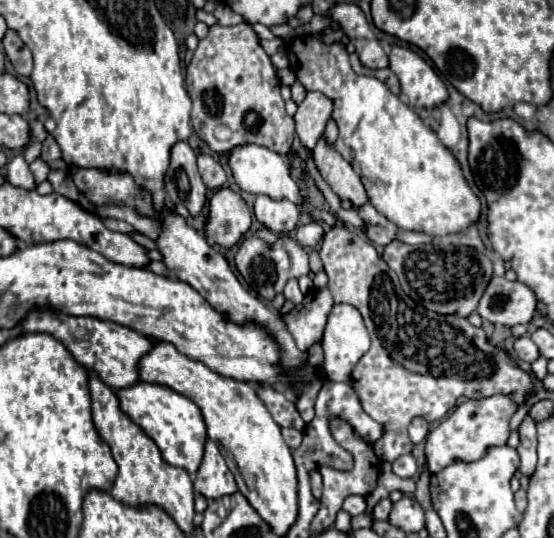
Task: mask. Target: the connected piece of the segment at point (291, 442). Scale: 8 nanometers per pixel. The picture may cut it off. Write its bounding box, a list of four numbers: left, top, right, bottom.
[283,427,303,449]

